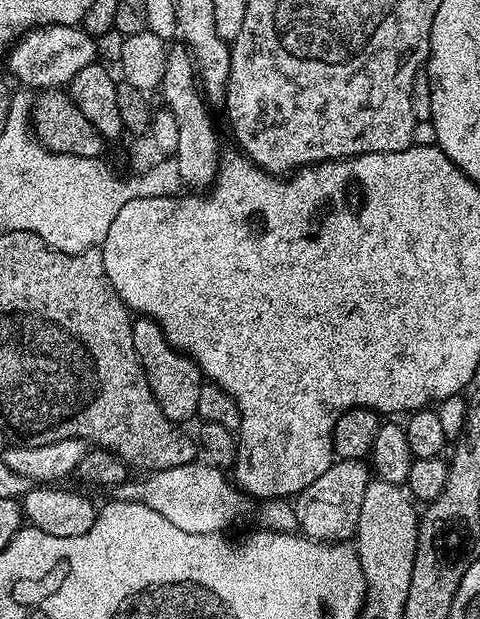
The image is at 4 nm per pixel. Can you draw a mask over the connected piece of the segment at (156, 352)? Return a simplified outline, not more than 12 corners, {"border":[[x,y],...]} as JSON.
{"border":[[134,320],[133,340],[159,409],[197,414],[203,376],[161,326]]}

